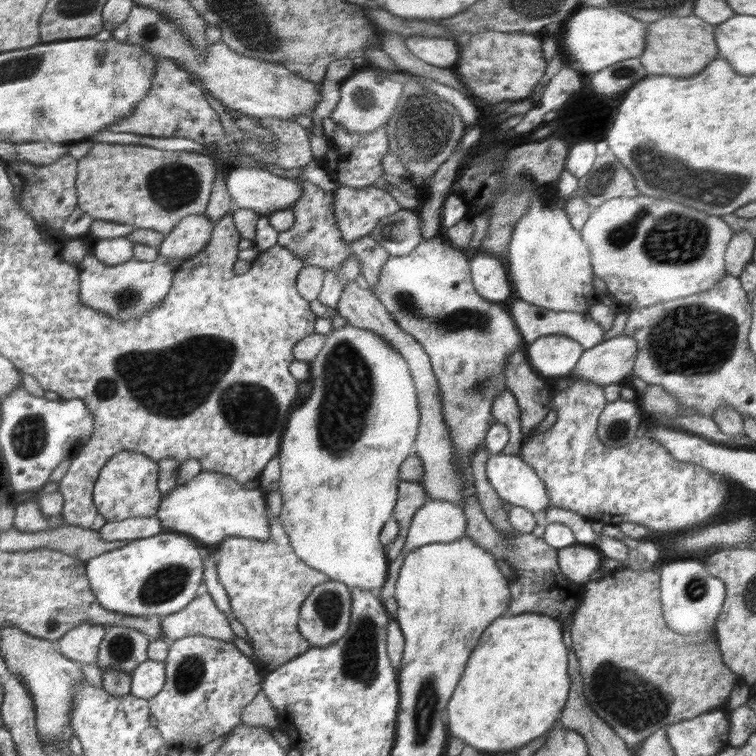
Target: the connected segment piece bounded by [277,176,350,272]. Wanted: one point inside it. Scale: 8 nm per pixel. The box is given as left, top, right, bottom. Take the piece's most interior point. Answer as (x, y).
(314, 236)

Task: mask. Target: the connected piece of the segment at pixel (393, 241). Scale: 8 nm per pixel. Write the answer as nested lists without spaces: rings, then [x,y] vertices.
[[[400,211],[384,216],[369,234],[390,256],[411,255],[422,240],[420,216],[414,211]]]

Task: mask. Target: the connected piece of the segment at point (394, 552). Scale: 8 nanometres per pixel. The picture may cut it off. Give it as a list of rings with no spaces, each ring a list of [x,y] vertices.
[[[401,482],[397,494],[397,502],[394,507],[392,518],[397,521],[399,531],[394,542],[390,543],[385,548],[388,562],[396,560],[396,556],[398,556],[400,550],[404,548],[414,516],[418,513],[418,510],[421,510],[420,508],[422,508],[427,498],[423,486],[417,482]]]

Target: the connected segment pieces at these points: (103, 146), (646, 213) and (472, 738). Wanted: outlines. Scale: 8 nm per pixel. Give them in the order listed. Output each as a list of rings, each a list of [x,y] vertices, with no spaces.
[[[96,142],[84,158],[77,160],[77,207],[93,219],[130,224],[136,229],[154,229],[167,235],[182,218],[205,212],[216,173],[216,162],[201,153]]]
[[[642,194],[634,198],[612,198],[592,208],[579,233],[592,252],[592,271],[604,280],[608,292],[615,296],[620,302],[619,308],[625,312],[710,290],[727,274],[725,253],[735,234],[721,217],[710,216],[676,201]]]
[[[504,614],[494,619],[486,628],[486,634],[481,634],[478,650],[474,648],[474,654],[470,654],[456,694],[448,700],[446,713],[450,736],[460,738],[465,745],[484,753],[515,753],[538,736],[544,736],[558,725],[562,708],[568,700],[567,654],[560,624],[546,614]]]

